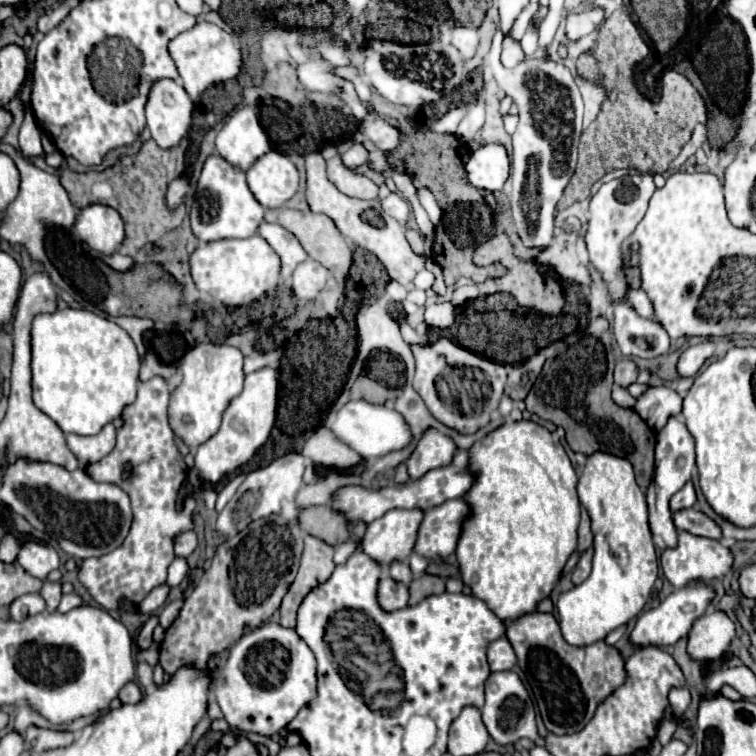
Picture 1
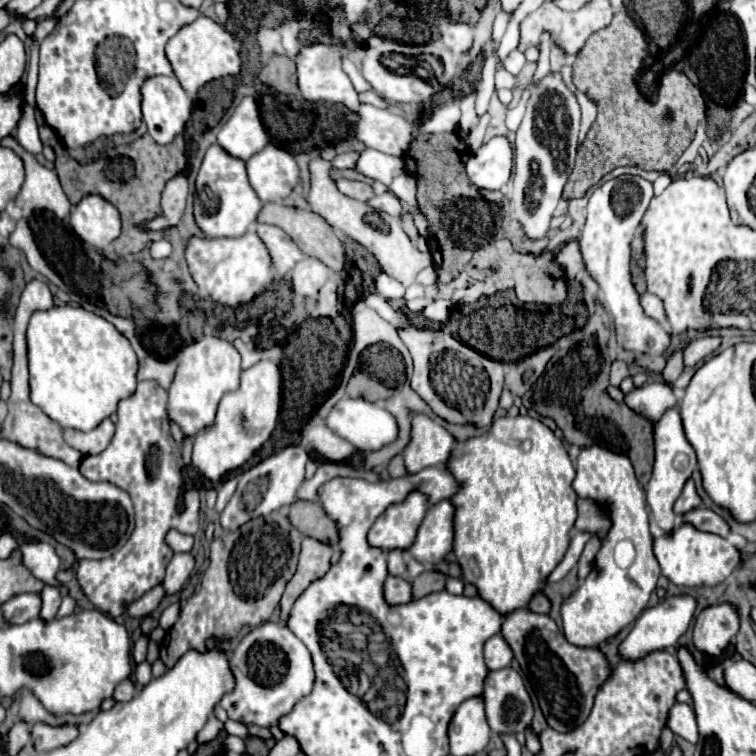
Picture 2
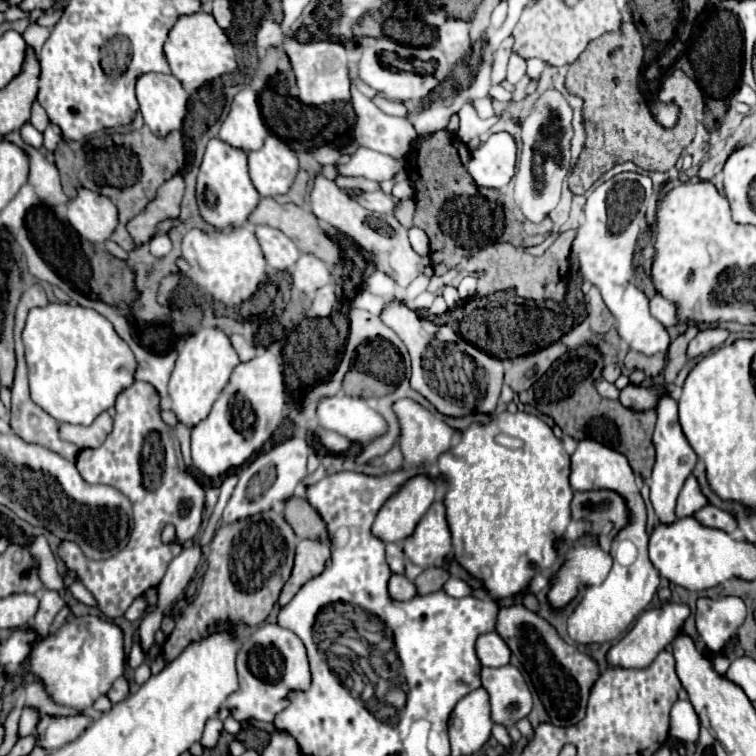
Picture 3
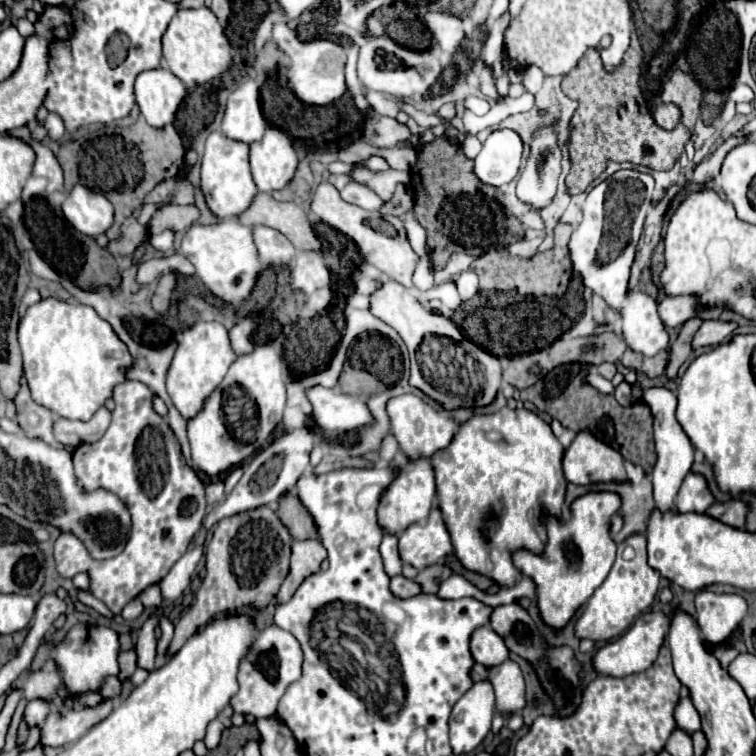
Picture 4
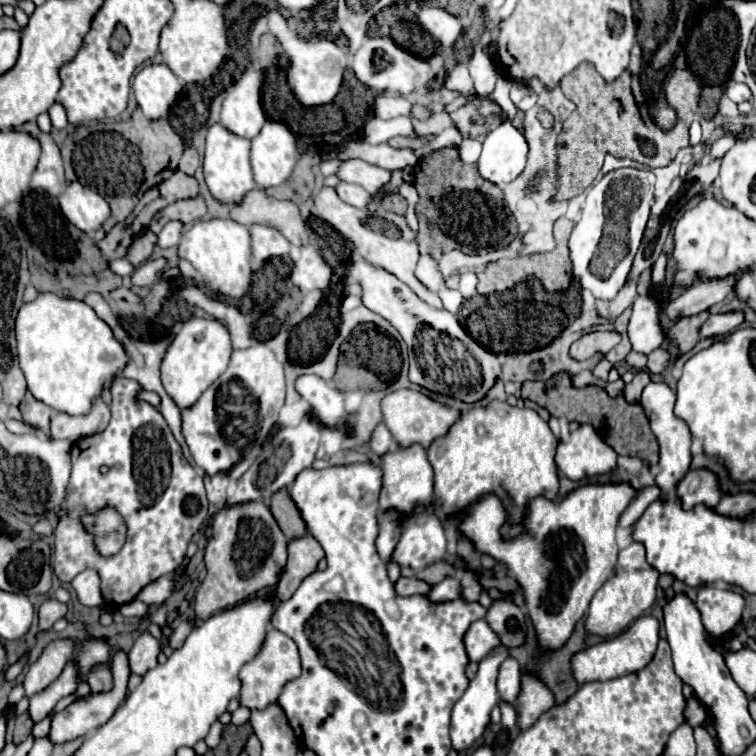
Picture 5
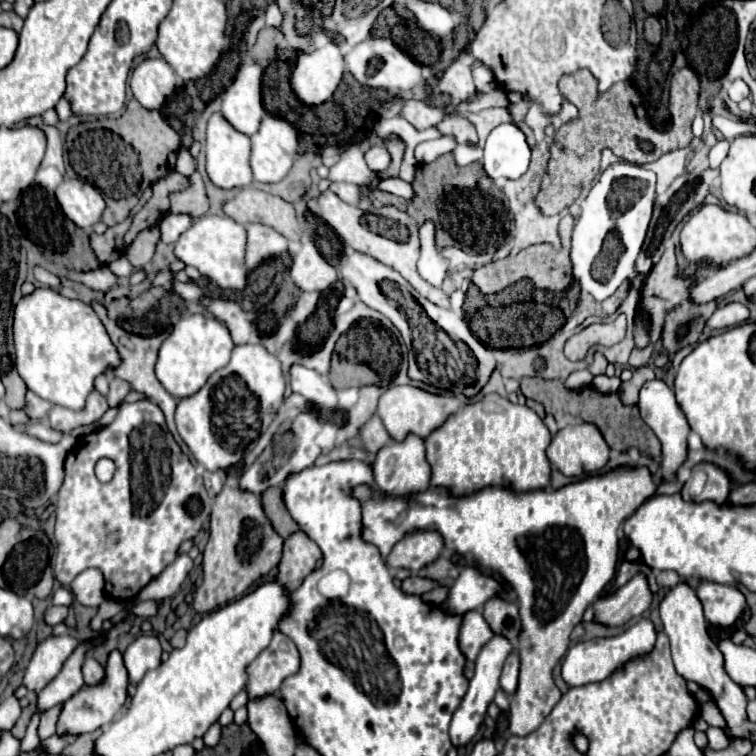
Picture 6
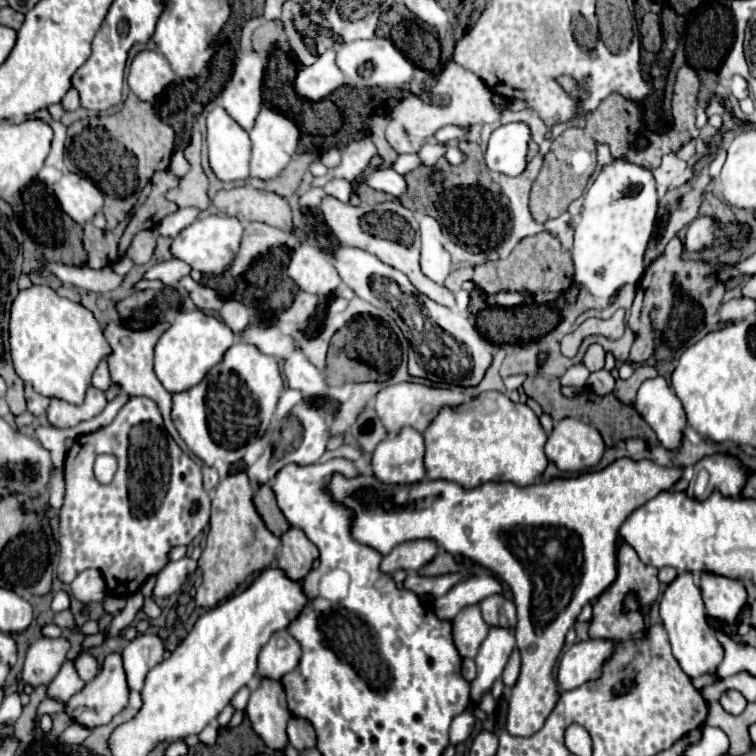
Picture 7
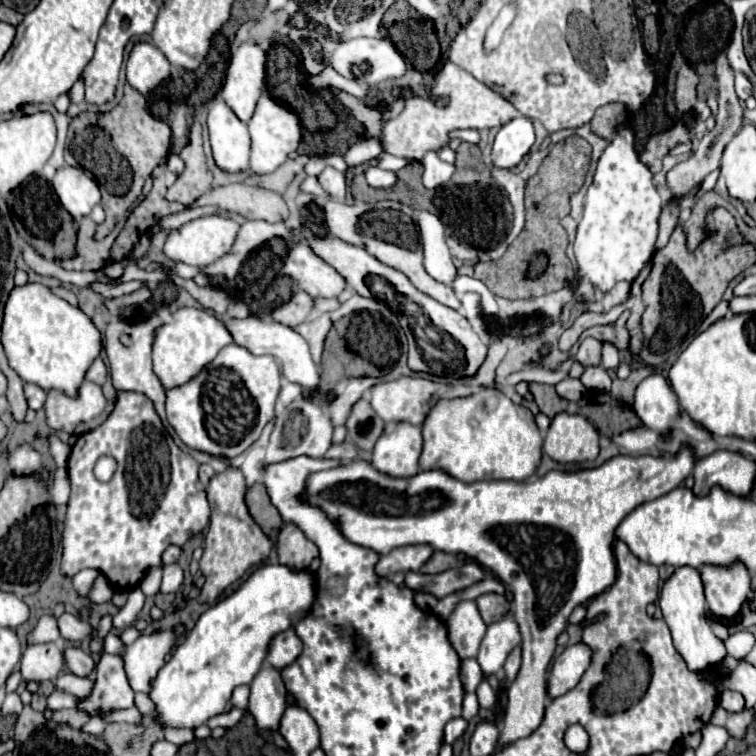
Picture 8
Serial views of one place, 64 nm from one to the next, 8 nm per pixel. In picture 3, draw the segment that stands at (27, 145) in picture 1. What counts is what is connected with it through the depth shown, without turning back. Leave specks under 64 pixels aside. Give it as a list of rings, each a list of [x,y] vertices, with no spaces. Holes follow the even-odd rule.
[[[24,124],[24,126],[20,128],[20,134],[22,134],[22,138],[24,138],[30,146],[42,148],[42,132],[38,132],[32,124]]]

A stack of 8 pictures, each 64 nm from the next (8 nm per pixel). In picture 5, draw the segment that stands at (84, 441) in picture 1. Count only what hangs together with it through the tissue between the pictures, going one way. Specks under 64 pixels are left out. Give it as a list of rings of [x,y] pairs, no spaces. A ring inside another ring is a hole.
[[[96,398],[92,402],[92,410],[84,416],[70,416],[66,412],[52,412],[50,418],[50,434],[52,438],[70,438],[78,440],[82,436],[92,436],[96,432],[102,432],[110,420],[110,408],[102,398]]]

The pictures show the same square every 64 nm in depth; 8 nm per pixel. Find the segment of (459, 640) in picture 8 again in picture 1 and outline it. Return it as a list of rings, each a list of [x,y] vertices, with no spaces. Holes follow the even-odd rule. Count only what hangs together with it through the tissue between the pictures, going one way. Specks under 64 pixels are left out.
[[[504,636],[488,644],[488,664],[492,672],[510,670],[516,664],[516,654]]]

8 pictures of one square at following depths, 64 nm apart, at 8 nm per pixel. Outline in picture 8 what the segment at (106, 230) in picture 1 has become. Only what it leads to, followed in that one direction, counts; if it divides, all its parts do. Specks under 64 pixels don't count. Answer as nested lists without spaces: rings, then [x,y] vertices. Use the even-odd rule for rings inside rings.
[[[64,166],[58,168],[52,186],[62,202],[62,206],[78,220],[88,216],[92,206],[100,202],[100,188],[94,178],[90,178],[82,168]]]

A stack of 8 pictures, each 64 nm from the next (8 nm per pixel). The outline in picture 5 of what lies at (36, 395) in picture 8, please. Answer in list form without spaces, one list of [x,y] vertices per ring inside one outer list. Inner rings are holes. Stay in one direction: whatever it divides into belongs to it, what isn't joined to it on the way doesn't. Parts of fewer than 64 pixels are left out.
[[[26,392],[24,400],[20,404],[20,412],[24,416],[24,422],[36,426],[38,430],[42,430],[48,436],[48,422],[50,422],[50,414],[52,414],[52,408],[48,404],[42,404],[30,392]]]

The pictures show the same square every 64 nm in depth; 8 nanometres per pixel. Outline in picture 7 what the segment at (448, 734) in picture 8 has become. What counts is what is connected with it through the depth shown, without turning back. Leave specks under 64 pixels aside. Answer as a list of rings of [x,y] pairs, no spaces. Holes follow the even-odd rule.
[[[464,710],[462,714],[458,714],[452,724],[450,724],[450,744],[458,744],[464,742],[474,726],[474,716],[470,710]]]

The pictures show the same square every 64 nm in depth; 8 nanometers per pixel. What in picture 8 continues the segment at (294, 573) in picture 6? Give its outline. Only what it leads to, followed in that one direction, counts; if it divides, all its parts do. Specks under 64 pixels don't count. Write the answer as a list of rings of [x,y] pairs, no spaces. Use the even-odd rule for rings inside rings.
[[[284,524],[280,528],[278,540],[276,540],[276,552],[278,552],[280,564],[286,564],[298,570],[308,568],[310,562],[318,556],[316,544],[308,540],[296,524]]]

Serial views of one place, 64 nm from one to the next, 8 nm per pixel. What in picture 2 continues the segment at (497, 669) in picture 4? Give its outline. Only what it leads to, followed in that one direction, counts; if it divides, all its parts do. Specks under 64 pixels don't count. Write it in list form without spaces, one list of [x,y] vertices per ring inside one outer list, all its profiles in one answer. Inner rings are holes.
[[[502,668],[488,672],[484,680],[484,702],[486,702],[486,718],[496,734],[516,734],[522,732],[526,726],[532,724],[532,700],[528,696],[528,690],[524,686],[522,676],[514,668]]]

